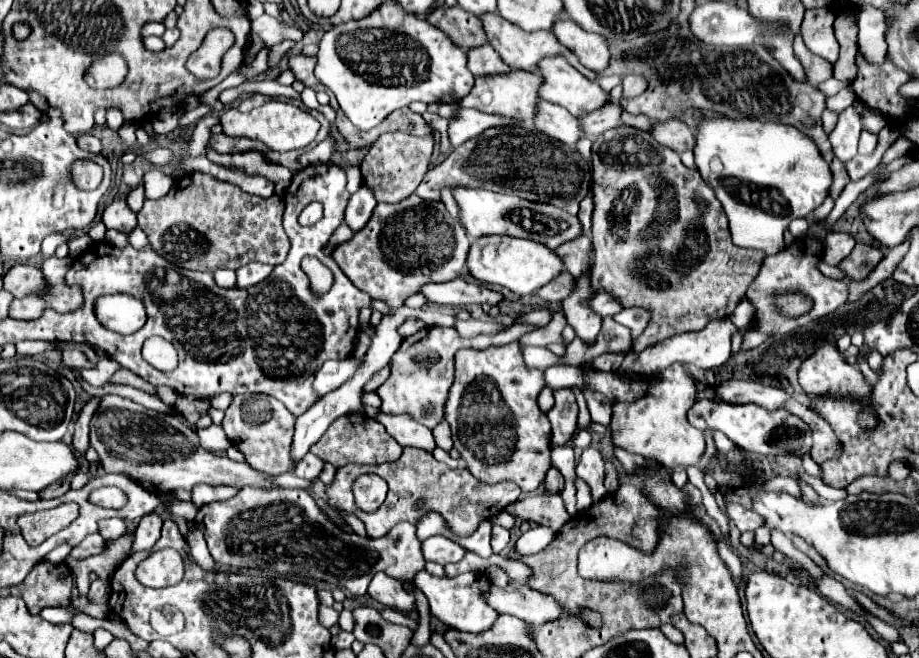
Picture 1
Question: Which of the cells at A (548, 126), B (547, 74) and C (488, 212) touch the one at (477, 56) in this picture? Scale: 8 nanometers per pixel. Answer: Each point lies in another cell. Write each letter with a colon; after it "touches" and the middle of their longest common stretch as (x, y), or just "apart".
A: apart
B: apart
C: apart

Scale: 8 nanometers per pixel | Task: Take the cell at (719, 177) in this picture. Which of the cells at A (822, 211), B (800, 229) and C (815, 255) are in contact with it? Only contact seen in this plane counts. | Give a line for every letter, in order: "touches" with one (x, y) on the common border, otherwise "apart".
A: touches (818, 206)
B: touches (794, 219)
C: touches (776, 252)

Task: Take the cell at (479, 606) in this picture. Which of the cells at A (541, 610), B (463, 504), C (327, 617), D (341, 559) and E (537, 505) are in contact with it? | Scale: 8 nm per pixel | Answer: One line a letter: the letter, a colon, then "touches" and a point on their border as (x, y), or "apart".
A: touches (487, 603)
B: apart
C: apart
D: touches (415, 573)
E: apart

